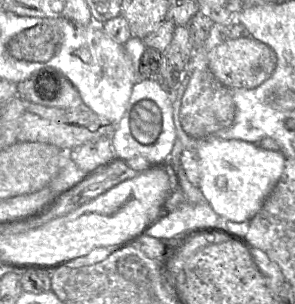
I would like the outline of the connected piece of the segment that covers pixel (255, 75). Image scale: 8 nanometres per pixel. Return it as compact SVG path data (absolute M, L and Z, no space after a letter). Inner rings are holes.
M249 36L227 39L207 51L207 61L215 78L227 88L253 89L271 77L276 68L277 57L268 45Z

